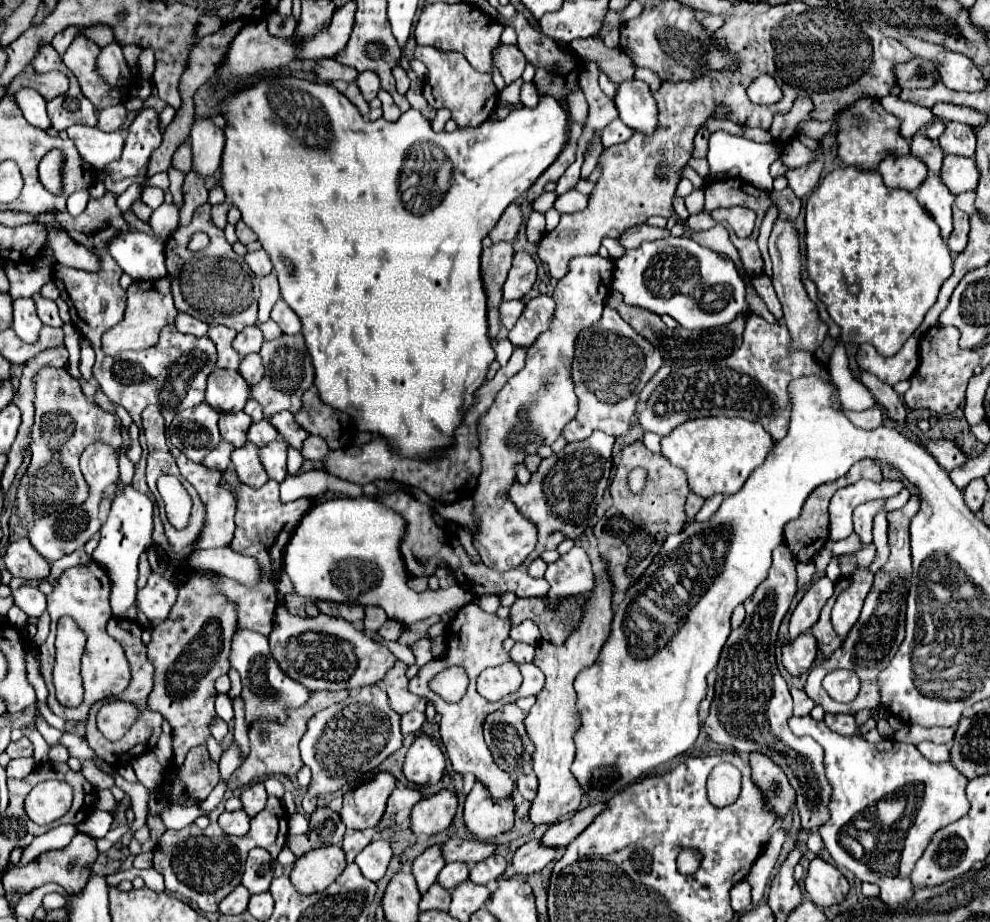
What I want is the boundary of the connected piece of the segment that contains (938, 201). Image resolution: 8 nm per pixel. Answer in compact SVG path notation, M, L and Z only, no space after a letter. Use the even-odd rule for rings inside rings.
M929 175L917 187L915 199L921 203L921 207L925 211L931 213L931 217L941 227L943 239L947 239L949 233L953 231L953 225L951 225L951 207L953 207L955 195L945 187L945 183L941 181L941 177L939 175Z

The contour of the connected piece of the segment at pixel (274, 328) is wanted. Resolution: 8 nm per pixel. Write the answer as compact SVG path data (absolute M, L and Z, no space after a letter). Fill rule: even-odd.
M269 319L269 321L265 321L265 323L261 323L261 331L263 331L263 335L265 335L265 339L267 341L273 341L273 339L279 339L281 335L283 335L283 331L281 331L281 327L273 321L273 319Z

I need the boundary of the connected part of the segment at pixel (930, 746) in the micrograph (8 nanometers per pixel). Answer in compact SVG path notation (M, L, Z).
M923 741L917 745L917 749L931 762L947 762L950 759L949 746L946 744L935 744L931 741Z

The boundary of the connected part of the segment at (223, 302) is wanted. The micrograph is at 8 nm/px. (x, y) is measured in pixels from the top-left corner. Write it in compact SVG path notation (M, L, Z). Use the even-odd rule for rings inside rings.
M205 203L195 211L191 225L177 229L165 245L165 263L171 275L171 289L175 307L181 313L197 317L205 323L221 323L235 331L241 331L247 325L257 321L257 301L259 301L259 281L245 267L243 257L235 255L231 245L225 241L221 229L211 221L211 205ZM195 231L205 231L211 239L205 251L191 253L187 251L187 241Z

